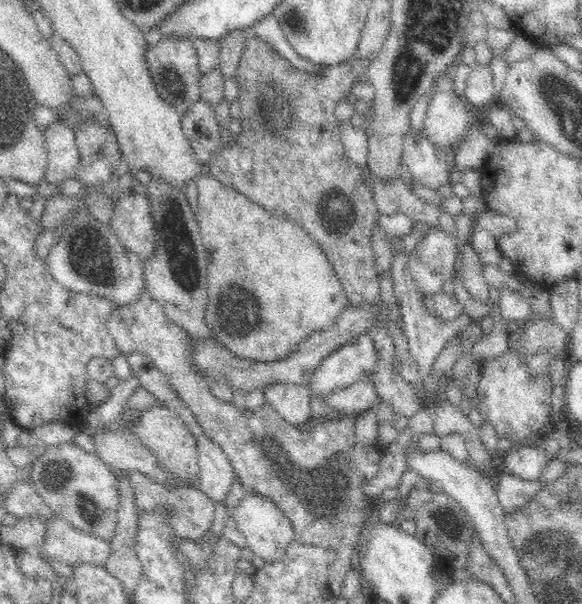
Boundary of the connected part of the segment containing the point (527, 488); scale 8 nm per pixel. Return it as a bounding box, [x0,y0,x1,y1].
[496,470,544,517]

